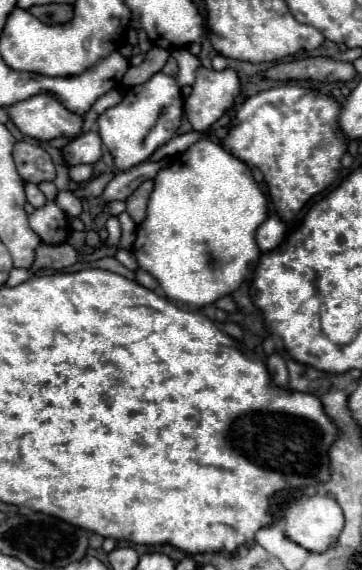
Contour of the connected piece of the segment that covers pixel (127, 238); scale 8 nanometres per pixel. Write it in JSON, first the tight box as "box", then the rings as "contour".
{"box":[118,213,136,249],"contour":[[[120,213],[118,215],[120,225],[122,225],[122,239],[120,239],[120,247],[122,249],[132,249],[134,243],[134,233],[136,233],[136,223],[130,219],[128,213]]]}

